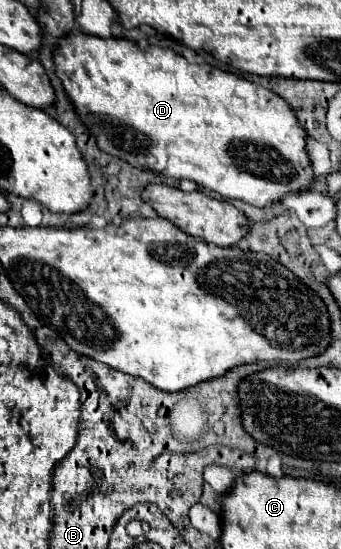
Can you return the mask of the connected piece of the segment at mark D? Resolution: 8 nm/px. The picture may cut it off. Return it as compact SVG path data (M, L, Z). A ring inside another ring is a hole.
M72 32L68 38L64 38L60 42L60 46L54 52L54 62L56 62L58 78L62 80L68 96L72 98L80 120L96 136L98 146L104 152L126 160L132 166L154 170L154 172L160 172L164 176L178 178L178 180L182 180L182 178L194 180L200 184L200 188L218 192L222 198L238 198L238 200L244 200L244 202L248 202L252 206L260 206L260 208L270 208L272 204L280 202L286 194L302 192L314 182L314 170L312 170L312 164L308 158L308 150L306 150L308 134L306 134L306 128L302 126L302 122L296 118L294 110L290 110L288 102L284 98L280 98L278 94L274 94L272 90L258 86L242 76L236 76L230 70L222 70L222 68L210 66L210 64L192 64L184 56L176 54L170 48L148 46L146 50L140 50L136 46L136 42L132 42L132 40L106 40L106 38L82 34L82 32Z

